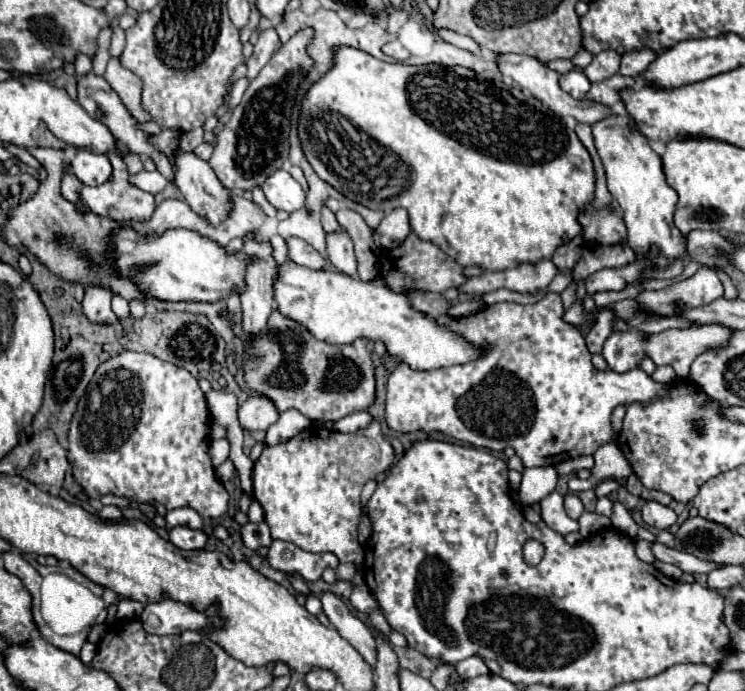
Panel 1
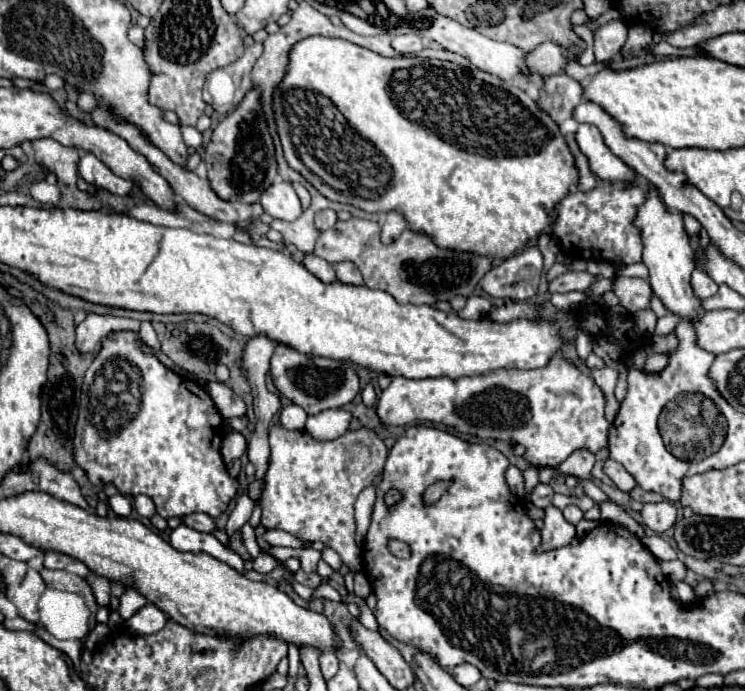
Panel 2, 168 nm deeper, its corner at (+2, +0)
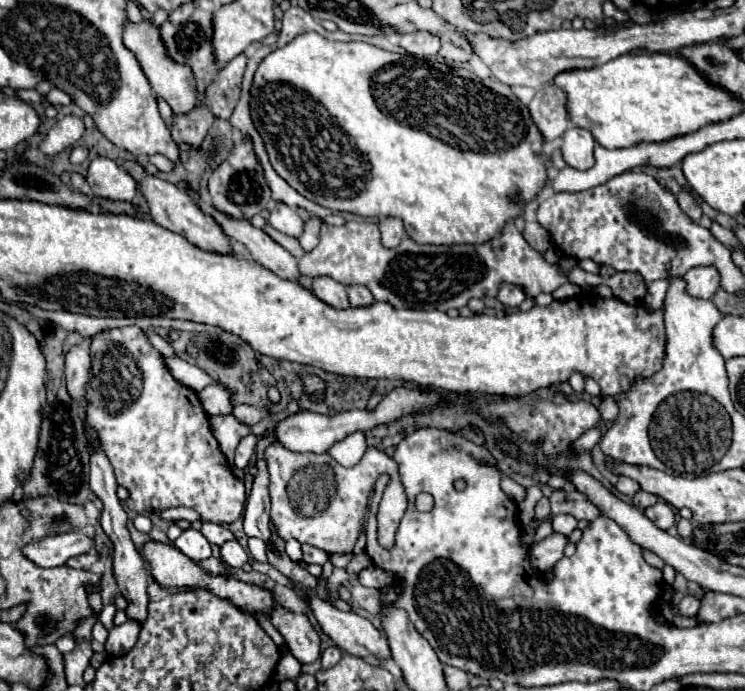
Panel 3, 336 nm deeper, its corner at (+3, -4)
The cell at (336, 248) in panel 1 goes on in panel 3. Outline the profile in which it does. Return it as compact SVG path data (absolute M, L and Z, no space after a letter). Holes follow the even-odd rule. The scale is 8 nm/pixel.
M350 286L348 288L348 298L350 298L352 306L370 306L374 302L370 290L364 288L364 286Z

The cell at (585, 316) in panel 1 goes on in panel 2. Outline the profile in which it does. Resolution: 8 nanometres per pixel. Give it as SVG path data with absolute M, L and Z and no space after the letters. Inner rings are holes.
M579 330L575 344L577 344L577 352L579 352L581 360L585 360L587 354L591 352L591 342L593 342L593 336L589 332L585 332L585 330Z

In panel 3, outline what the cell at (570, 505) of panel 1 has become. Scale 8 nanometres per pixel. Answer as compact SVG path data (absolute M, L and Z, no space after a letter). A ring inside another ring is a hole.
M558 514L558 516L554 516L552 518L552 526L554 526L554 532L558 532L558 534L564 534L564 536L568 536L574 528L576 528L576 518L574 516L570 516L570 514Z

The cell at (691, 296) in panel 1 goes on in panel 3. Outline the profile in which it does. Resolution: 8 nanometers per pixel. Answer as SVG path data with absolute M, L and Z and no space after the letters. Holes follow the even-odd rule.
M696 266L682 276L686 282L686 290L690 296L710 300L720 284L720 274L716 266Z

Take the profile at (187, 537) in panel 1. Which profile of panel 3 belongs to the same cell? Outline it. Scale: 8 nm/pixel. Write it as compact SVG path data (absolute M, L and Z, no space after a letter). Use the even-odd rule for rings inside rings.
M190 528L190 530L184 530L176 540L174 540L174 546L186 554L190 560L198 562L198 560L204 560L204 558L210 558L210 544L208 540L204 538L204 534L200 534L198 530Z

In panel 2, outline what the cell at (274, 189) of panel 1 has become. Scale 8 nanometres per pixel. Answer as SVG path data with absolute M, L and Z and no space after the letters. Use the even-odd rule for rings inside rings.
M285 180L275 182L269 190L265 190L265 194L261 194L261 206L267 214L279 220L295 220L303 212L293 184Z

